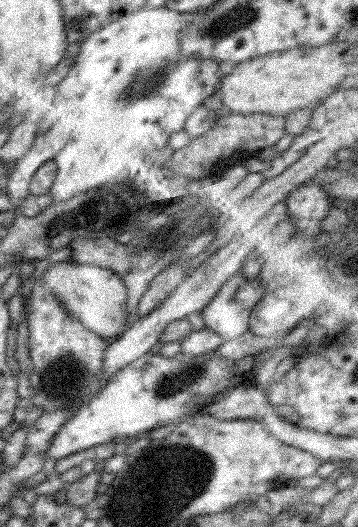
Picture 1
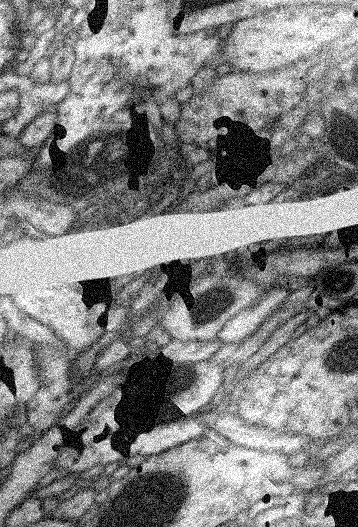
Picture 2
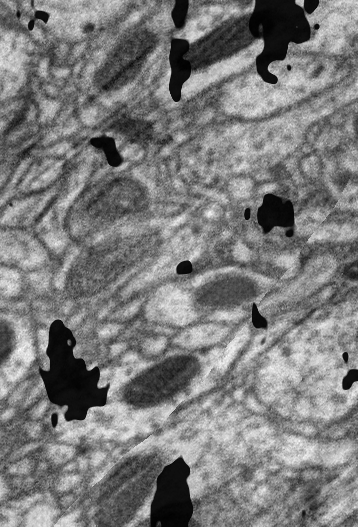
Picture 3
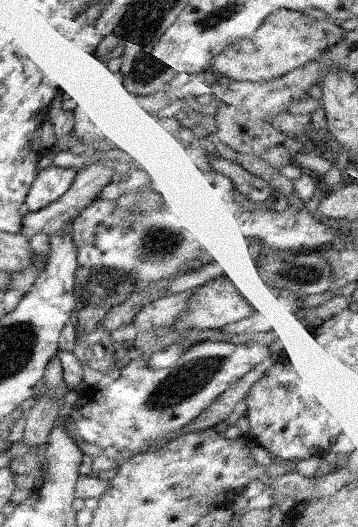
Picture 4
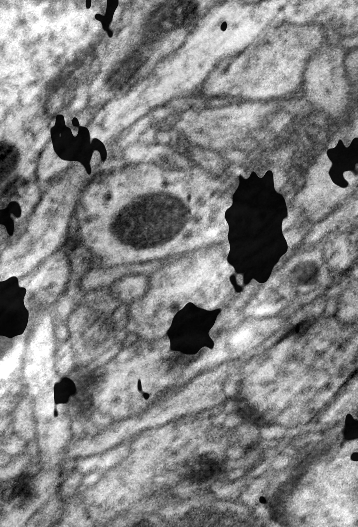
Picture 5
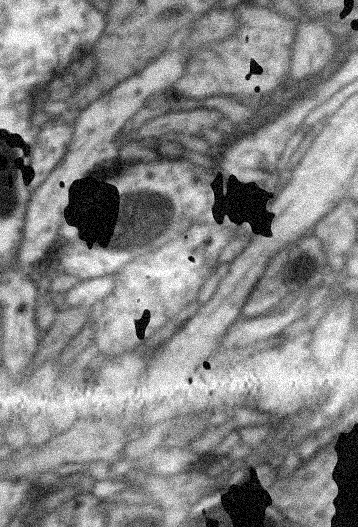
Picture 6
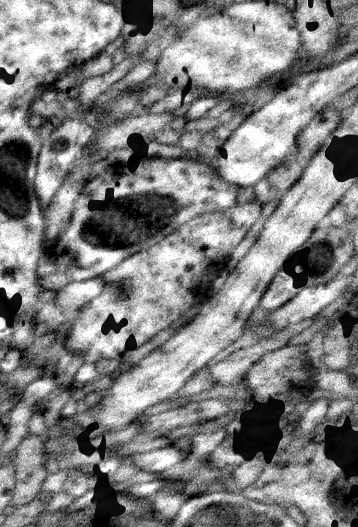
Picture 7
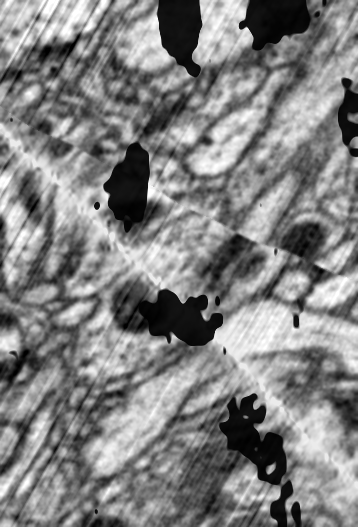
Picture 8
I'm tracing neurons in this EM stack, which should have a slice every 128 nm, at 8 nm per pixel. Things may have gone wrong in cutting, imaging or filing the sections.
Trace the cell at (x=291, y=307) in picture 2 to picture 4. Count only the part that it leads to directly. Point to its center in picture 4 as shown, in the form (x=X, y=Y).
(x=347, y=265)

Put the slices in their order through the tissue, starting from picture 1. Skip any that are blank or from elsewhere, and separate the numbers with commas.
1, 2, 3, 4, 5, 6, 7, 8

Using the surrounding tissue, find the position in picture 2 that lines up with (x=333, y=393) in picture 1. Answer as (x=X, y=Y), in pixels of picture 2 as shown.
(x=299, y=395)

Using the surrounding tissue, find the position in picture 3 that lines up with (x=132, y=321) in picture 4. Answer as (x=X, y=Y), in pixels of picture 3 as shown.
(x=126, y=306)

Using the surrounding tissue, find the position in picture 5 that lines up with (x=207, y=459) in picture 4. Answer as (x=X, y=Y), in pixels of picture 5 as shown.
(x=204, y=439)

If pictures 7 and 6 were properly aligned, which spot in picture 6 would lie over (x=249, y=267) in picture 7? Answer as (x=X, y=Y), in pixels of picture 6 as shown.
(x=237, y=269)

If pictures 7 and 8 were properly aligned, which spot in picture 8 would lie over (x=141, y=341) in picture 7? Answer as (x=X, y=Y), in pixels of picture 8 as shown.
(x=160, y=353)

